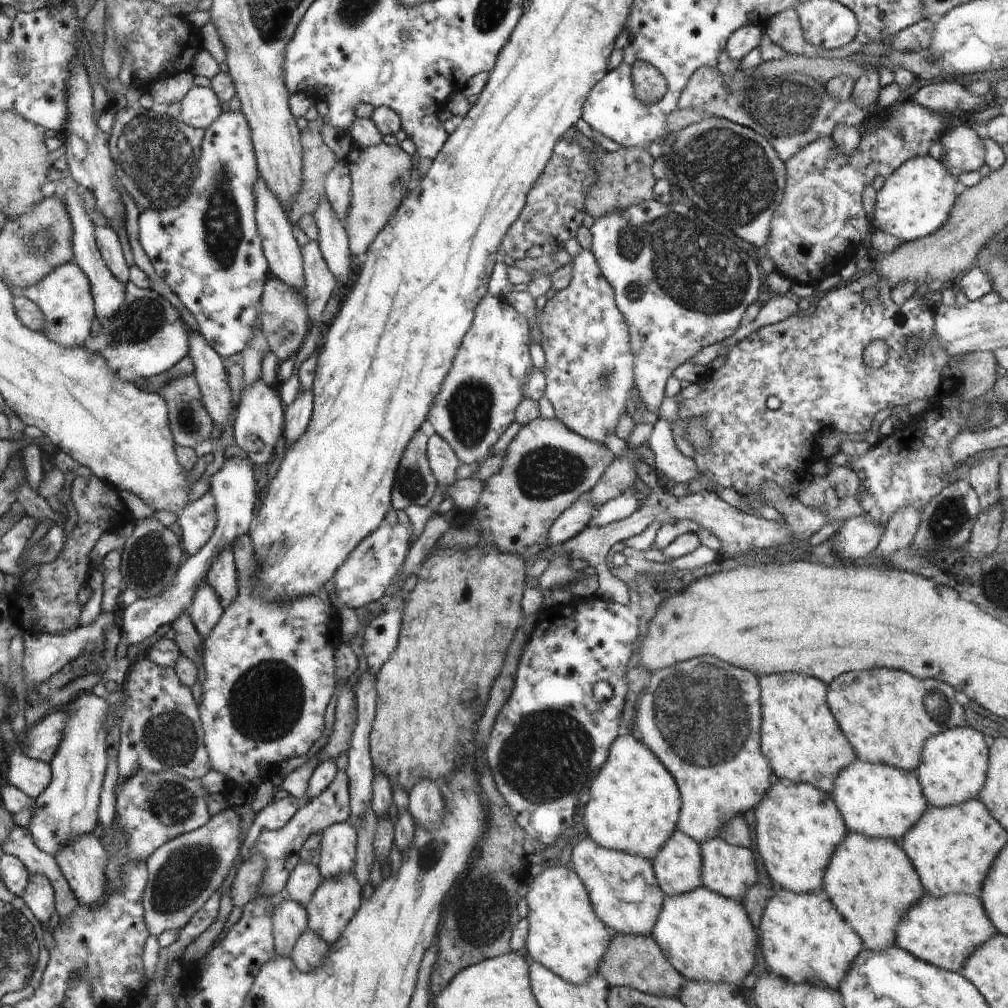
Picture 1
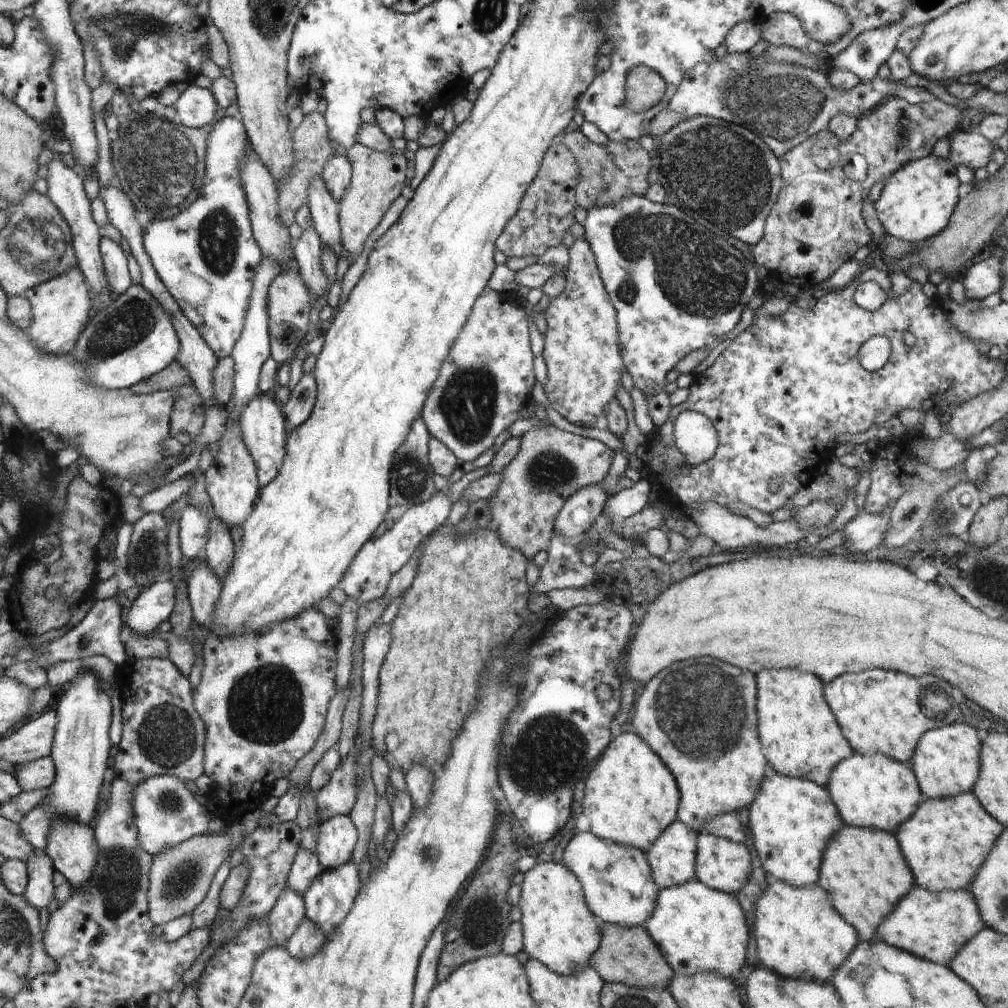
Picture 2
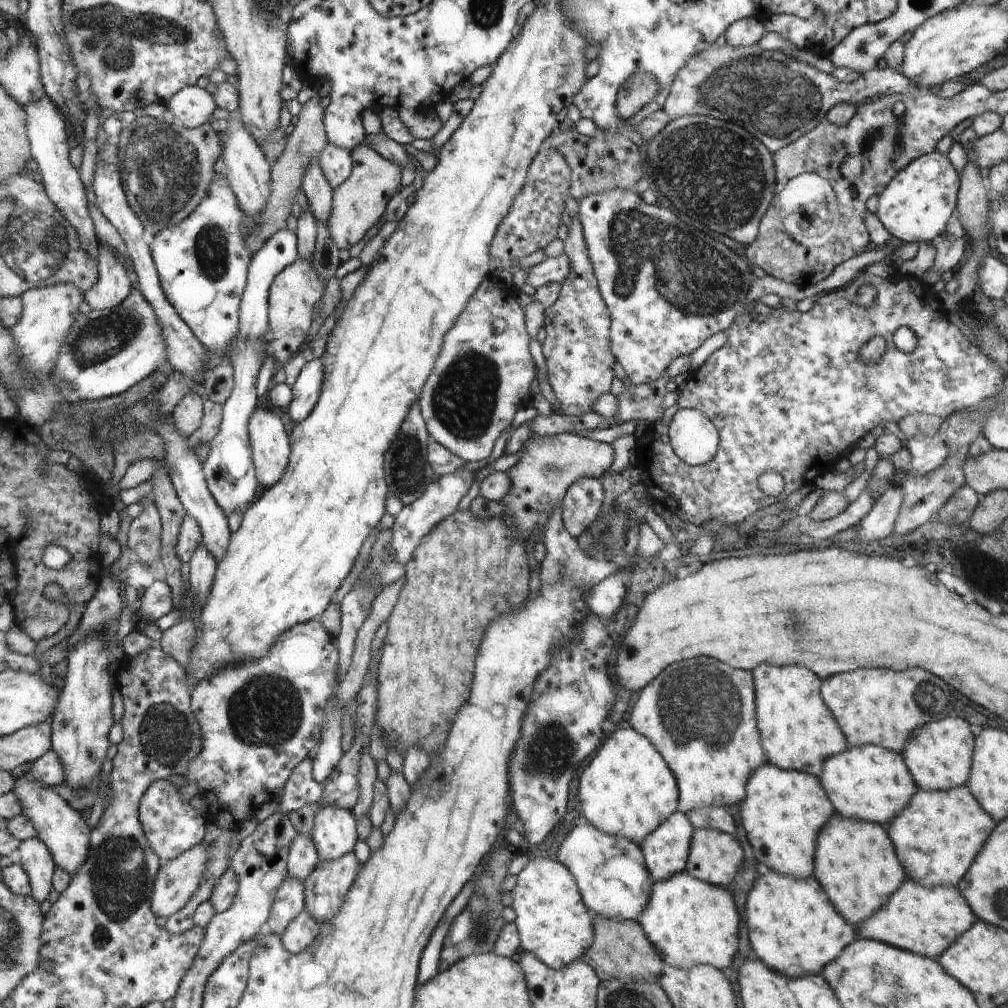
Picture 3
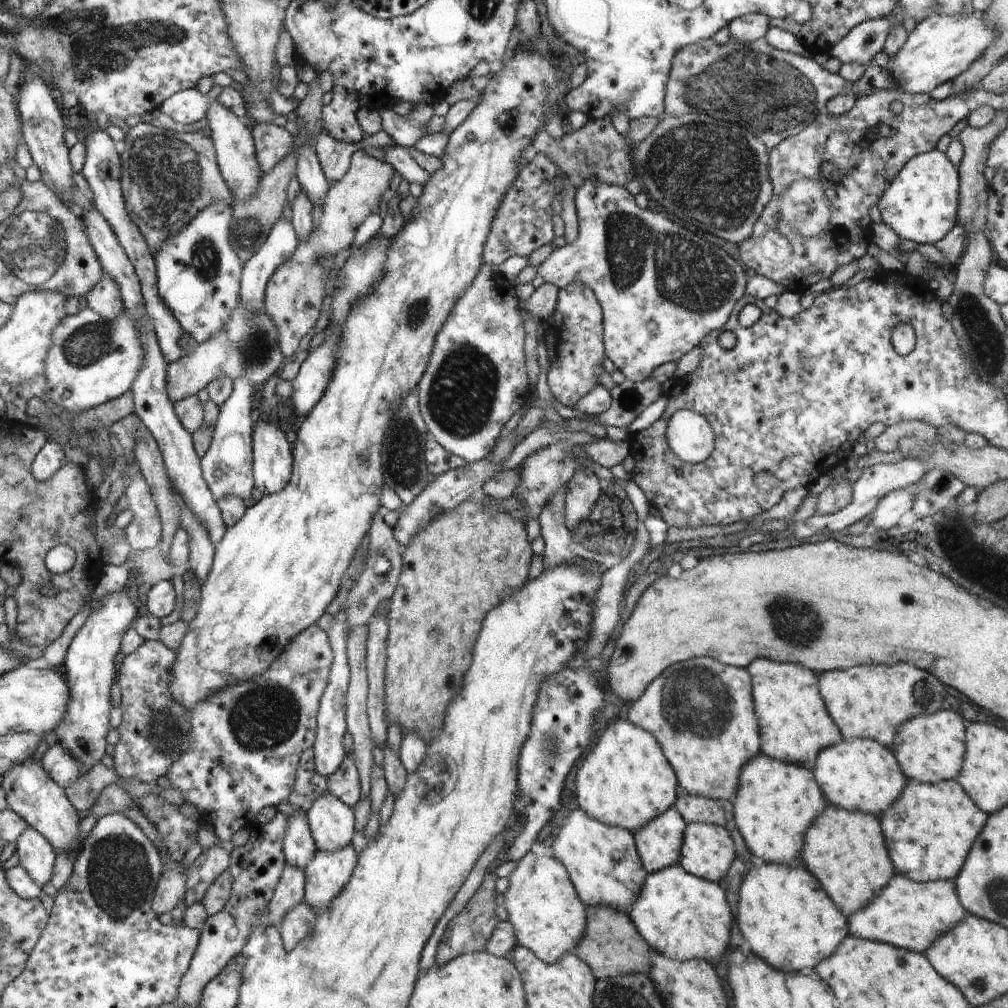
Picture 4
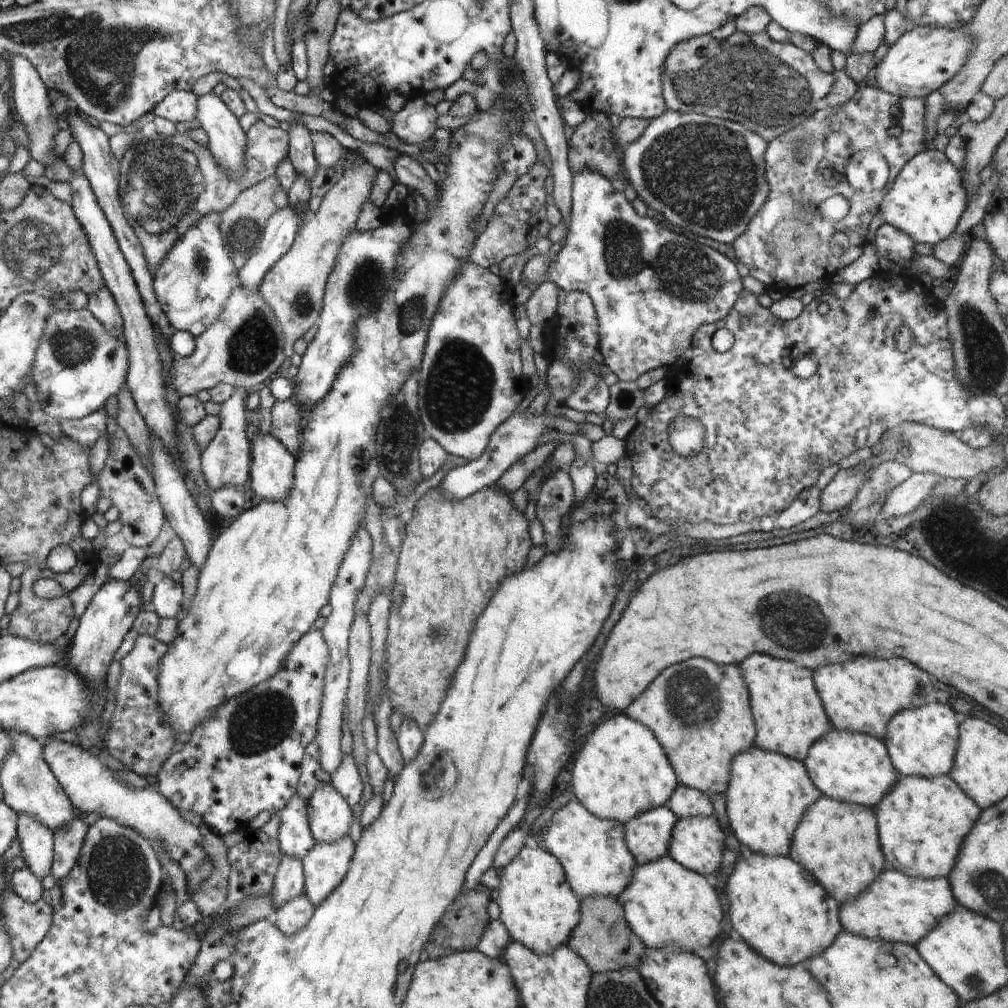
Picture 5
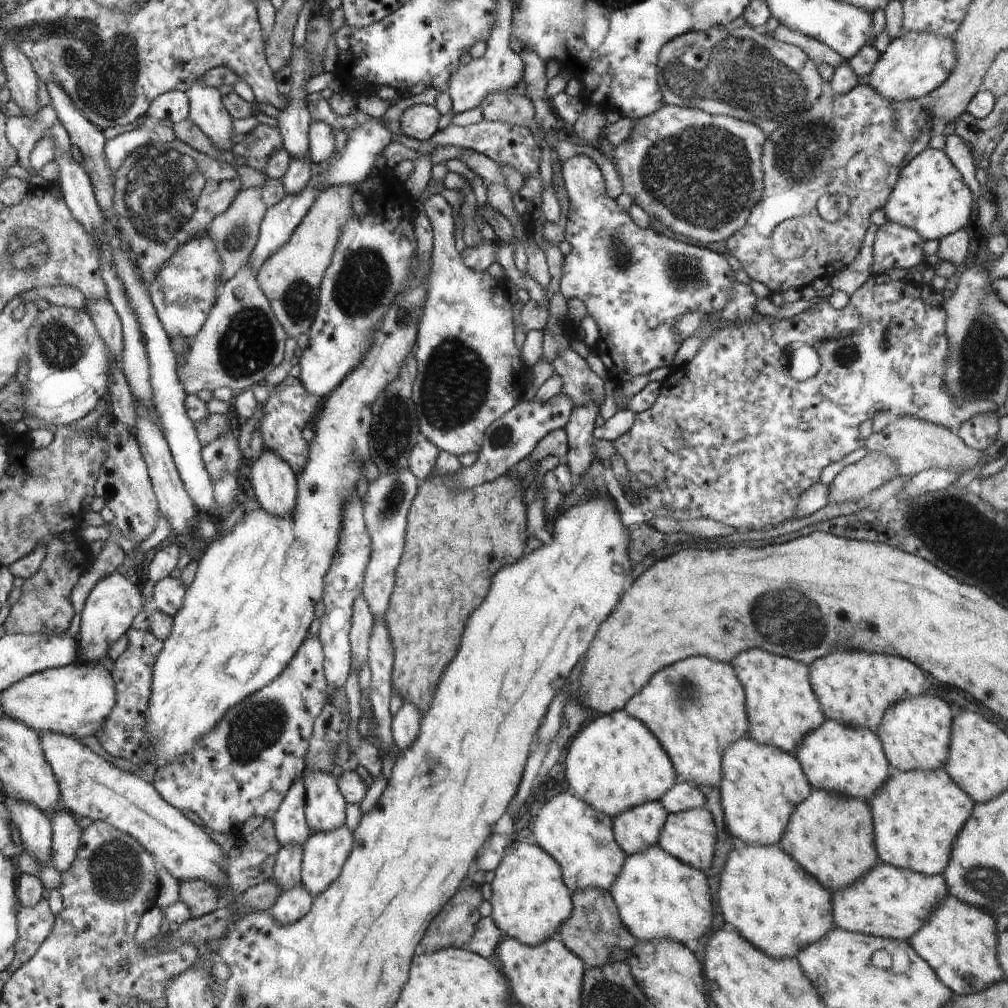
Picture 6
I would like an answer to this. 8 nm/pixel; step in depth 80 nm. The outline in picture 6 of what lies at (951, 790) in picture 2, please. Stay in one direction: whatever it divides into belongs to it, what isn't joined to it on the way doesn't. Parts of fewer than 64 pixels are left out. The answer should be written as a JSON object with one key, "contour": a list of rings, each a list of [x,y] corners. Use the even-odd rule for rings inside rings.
{"contour":[[[934,693],[912,697],[888,707],[875,733],[881,740],[890,768],[894,772],[944,769],[954,713],[955,710]]]}

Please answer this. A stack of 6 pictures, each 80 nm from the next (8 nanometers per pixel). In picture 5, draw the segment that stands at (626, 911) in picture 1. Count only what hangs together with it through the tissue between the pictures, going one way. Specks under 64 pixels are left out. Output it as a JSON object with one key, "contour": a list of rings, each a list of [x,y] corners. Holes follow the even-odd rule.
{"contour":[[[570,802],[552,816],[552,824],[544,835],[545,851],[562,862],[568,885],[578,898],[602,896],[618,899],[632,883],[637,868],[628,849],[625,826],[588,812],[580,802]]]}

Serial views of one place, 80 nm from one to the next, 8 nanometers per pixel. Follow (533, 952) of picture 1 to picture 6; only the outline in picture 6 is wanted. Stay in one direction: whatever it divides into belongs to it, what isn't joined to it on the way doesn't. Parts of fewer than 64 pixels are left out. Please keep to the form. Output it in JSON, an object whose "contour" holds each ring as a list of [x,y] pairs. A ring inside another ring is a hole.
{"contour":[[[514,841],[495,868],[496,874],[491,882],[492,915],[490,918],[505,934],[522,944],[535,947],[548,939],[558,937],[561,927],[568,921],[575,906],[572,892],[563,880],[563,871],[552,855],[542,847],[521,841]]]}

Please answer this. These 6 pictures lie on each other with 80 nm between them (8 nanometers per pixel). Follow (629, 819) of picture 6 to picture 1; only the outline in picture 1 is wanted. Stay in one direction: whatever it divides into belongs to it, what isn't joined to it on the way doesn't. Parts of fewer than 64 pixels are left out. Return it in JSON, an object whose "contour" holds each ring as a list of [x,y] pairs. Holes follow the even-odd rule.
{"contour":[[[675,830],[652,860],[655,878],[664,894],[677,897],[703,886],[701,846]]]}

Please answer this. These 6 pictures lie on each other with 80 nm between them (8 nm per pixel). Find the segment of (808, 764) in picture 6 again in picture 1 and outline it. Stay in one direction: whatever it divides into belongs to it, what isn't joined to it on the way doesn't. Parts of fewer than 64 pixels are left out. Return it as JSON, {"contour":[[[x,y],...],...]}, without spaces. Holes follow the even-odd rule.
{"contour":[[[858,759],[838,773],[831,796],[848,832],[872,838],[892,839],[898,844],[930,806],[916,772]]]}

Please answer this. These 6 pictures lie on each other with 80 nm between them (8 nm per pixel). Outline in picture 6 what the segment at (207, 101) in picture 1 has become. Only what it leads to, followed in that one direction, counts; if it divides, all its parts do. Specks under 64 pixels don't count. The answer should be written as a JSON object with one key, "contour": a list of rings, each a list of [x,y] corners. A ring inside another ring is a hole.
{"contour":[[[168,91],[151,104],[147,115],[152,121],[182,122],[189,116],[189,98],[184,91]]]}

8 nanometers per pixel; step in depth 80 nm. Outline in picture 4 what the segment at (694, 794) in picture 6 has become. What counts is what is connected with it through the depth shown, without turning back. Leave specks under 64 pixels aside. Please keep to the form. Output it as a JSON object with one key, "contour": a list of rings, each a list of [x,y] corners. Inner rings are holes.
{"contour":[[[678,786],[673,807],[684,818],[686,823],[702,822],[703,824],[718,824],[724,827],[726,816],[716,801],[703,796],[692,796]]]}

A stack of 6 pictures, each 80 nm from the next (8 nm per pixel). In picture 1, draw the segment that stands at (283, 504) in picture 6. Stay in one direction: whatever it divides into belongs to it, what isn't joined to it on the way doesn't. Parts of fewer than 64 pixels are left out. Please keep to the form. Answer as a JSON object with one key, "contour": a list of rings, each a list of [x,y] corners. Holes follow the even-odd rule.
{"contour":[[[264,377],[256,379],[255,383],[244,385],[241,390],[240,402],[237,407],[232,434],[236,445],[244,450],[245,454],[254,464],[263,469],[262,478],[259,482],[261,488],[268,480],[267,470],[264,466],[270,462],[274,454],[274,444],[282,436],[282,426],[286,424],[285,408],[282,408],[280,396],[264,382]]]}

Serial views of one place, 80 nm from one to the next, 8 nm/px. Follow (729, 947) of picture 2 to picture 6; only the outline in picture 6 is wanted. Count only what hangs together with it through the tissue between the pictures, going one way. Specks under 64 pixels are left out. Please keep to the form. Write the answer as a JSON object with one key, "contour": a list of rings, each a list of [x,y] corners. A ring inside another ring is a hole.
{"contour":[[[656,845],[646,852],[628,857],[617,882],[611,887],[611,895],[620,912],[622,922],[639,941],[673,940],[683,944],[698,940],[710,931],[712,926],[712,896],[706,875],[692,868],[677,858],[669,855],[662,847]]]}

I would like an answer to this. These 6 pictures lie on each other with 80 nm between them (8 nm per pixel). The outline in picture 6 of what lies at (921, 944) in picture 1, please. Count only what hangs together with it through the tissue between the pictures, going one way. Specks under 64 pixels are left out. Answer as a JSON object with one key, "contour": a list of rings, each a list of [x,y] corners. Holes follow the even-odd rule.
{"contour":[[[880,862],[845,891],[832,893],[836,927],[847,931],[907,941],[949,895],[944,875],[925,875]]]}

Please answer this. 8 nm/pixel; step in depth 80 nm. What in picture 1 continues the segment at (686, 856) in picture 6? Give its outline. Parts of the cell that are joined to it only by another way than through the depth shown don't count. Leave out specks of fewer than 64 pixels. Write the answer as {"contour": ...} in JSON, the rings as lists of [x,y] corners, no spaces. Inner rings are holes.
{"contour":[[[721,836],[702,843],[702,882],[709,891],[721,894],[724,898],[741,901],[748,889],[756,884],[758,871],[754,854],[750,849],[728,844]]]}

